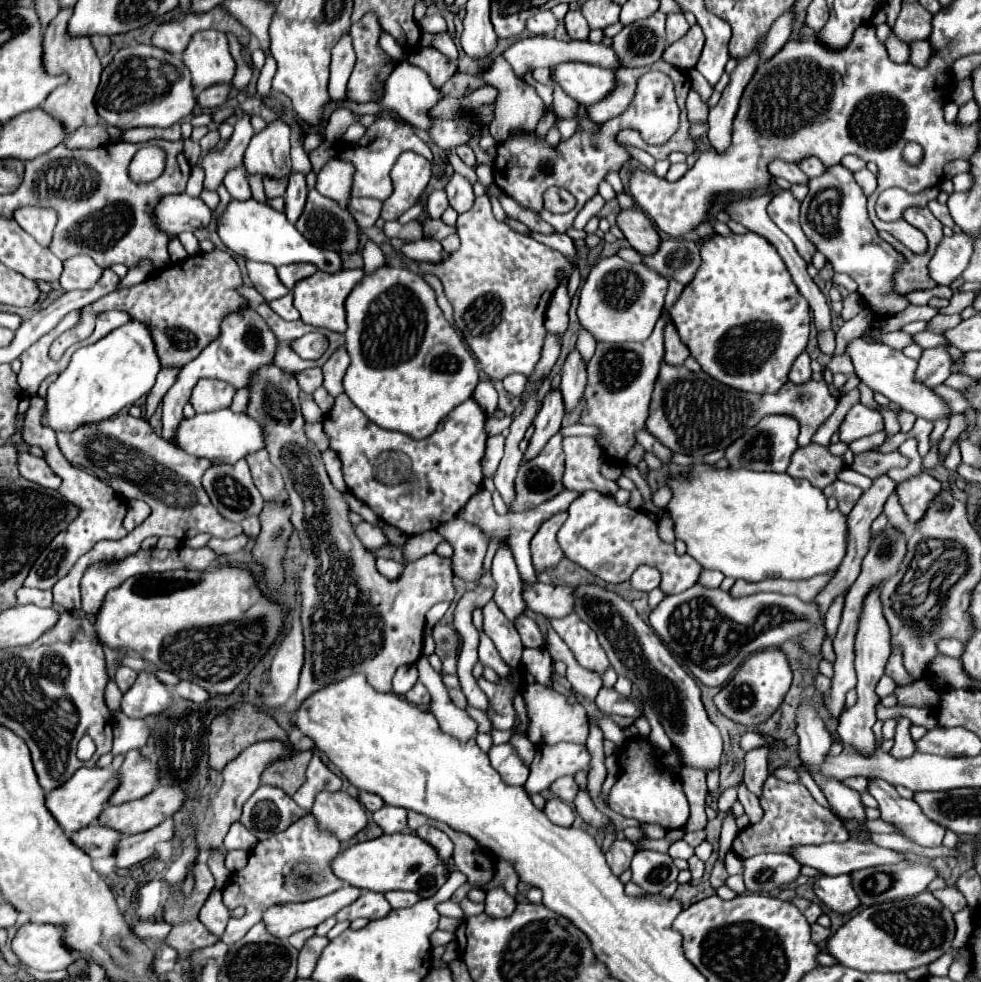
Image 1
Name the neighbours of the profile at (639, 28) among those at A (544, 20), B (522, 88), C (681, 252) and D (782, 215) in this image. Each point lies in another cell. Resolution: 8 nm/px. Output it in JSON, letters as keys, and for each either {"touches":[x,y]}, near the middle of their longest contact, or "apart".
{"A":"apart","B":"apart","C":"apart","D":"apart"}

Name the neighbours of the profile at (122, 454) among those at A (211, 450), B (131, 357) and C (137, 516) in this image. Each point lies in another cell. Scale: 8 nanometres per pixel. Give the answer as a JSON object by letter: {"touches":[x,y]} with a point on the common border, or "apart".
{"A":{"touches":[194,454]},"B":{"touches":[86,423]},"C":{"touches":[146,517]}}

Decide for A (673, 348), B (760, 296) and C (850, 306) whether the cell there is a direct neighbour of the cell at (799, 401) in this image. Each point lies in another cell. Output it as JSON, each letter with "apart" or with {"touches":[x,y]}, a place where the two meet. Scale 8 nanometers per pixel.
{"A":{"touches":[673,364]},"B":{"touches":[739,388]},"C":"apart"}

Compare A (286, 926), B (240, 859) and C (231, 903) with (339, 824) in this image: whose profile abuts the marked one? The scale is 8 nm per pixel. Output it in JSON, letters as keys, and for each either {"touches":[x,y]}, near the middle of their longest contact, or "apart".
{"A":"apart","B":"apart","C":{"touches":[323,831]}}

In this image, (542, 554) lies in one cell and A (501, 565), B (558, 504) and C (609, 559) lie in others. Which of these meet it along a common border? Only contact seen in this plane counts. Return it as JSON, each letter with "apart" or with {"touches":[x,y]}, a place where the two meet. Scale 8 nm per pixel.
{"A":"apart","B":{"touches":[533,536]},"C":{"touches":[557,538]}}

